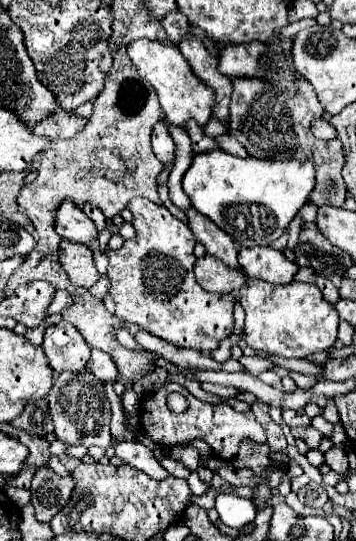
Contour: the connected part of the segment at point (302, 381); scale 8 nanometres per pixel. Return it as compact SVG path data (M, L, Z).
M292 371L290 373L290 377L294 379L294 382L297 385L297 388L308 390L312 386L314 386L318 381L322 380L323 377L321 376L320 379L312 377L312 375L302 375L302 373L296 373L296 371Z

